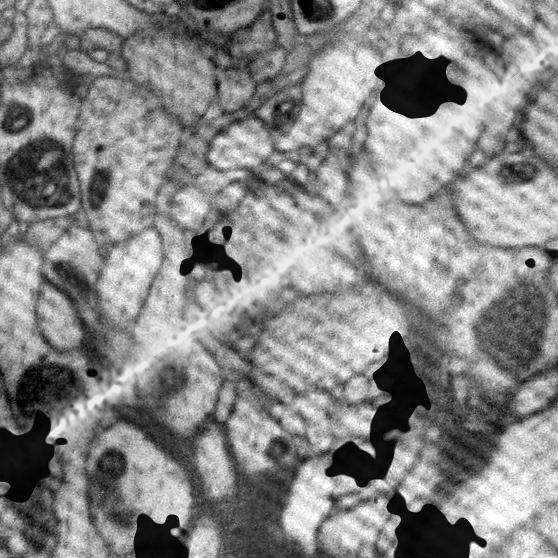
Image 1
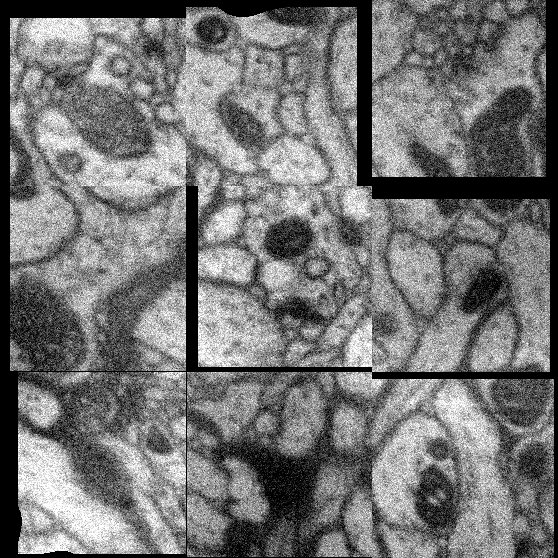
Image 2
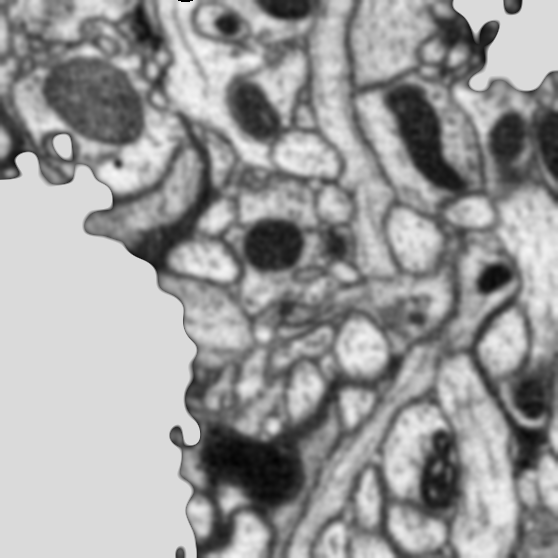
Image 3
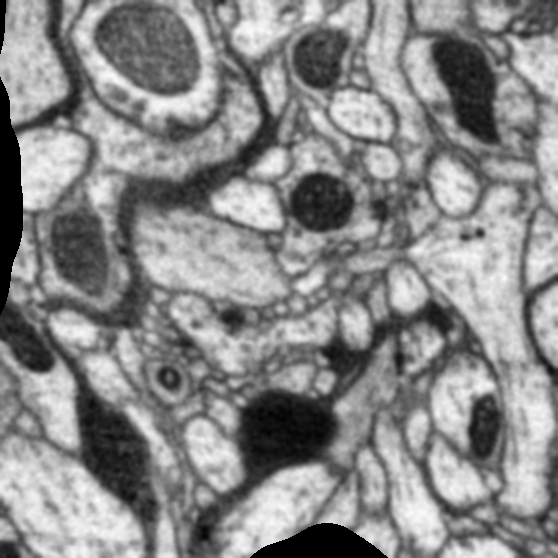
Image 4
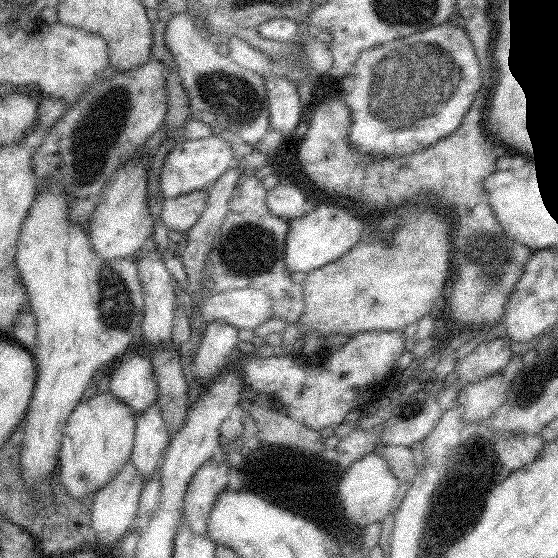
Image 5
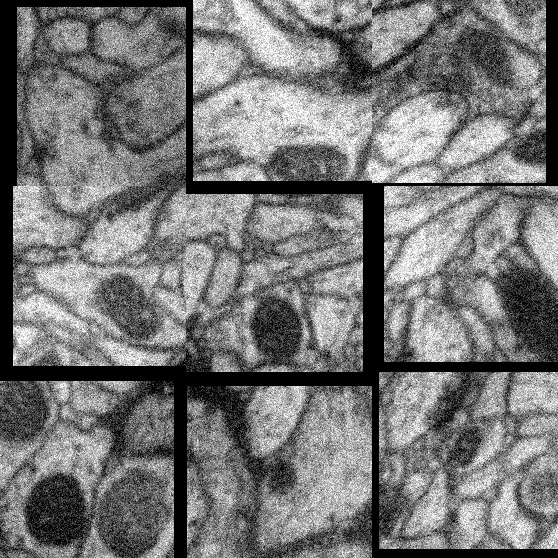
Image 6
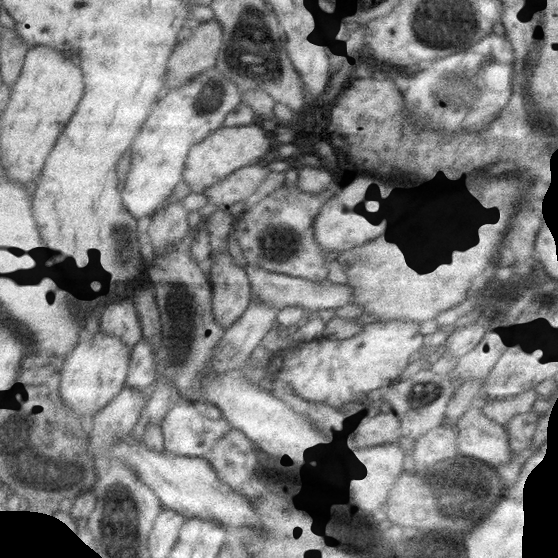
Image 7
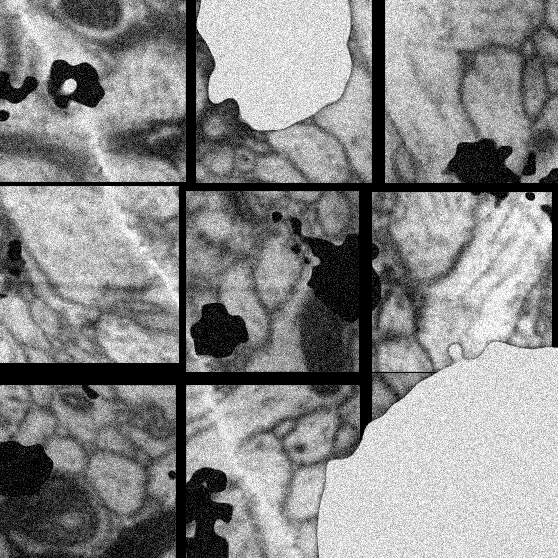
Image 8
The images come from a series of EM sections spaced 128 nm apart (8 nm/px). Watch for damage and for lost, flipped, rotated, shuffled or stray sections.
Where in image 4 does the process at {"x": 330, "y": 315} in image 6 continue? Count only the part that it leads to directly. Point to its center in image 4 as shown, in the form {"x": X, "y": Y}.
{"x": 477, "y": 263}

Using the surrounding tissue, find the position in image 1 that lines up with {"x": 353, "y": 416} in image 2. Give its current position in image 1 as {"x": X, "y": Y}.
{"x": 202, "y": 422}

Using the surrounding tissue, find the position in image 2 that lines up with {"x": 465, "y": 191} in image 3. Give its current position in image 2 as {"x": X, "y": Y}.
{"x": 457, "y": 203}

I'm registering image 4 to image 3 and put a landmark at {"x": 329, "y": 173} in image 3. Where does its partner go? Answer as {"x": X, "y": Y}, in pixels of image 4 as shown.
{"x": 386, "y": 133}

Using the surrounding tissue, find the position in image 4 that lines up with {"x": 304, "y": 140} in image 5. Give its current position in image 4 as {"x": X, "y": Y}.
{"x": 252, "y": 94}

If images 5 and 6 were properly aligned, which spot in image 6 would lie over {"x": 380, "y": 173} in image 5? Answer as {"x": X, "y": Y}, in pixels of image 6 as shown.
{"x": 231, "y": 469}

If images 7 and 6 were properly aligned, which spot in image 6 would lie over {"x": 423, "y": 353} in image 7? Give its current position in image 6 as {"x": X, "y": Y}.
{"x": 410, "y": 455}

